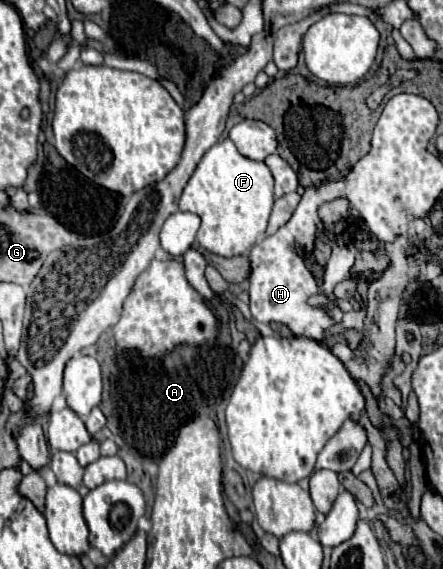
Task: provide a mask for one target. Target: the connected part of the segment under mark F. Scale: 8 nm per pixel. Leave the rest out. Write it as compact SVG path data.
M225 138L205 152L197 170L189 178L179 208L201 218L197 242L201 248L231 258L247 254L263 238L273 208L273 176L265 162L241 156L235 144Z

